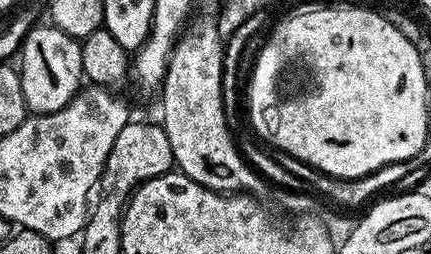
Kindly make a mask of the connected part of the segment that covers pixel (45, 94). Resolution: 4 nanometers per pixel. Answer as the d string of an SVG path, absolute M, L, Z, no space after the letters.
M54 26L32 27L18 53L17 71L21 78L21 90L25 94L28 113L40 116L61 110L79 93L84 83L81 43Z

